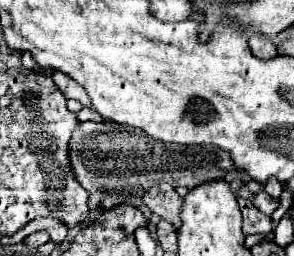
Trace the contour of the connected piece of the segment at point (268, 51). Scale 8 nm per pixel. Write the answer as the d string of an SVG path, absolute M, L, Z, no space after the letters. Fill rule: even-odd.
M260 34L250 42L250 50L258 58L272 58L272 56L276 56L276 46L268 38L264 38Z

